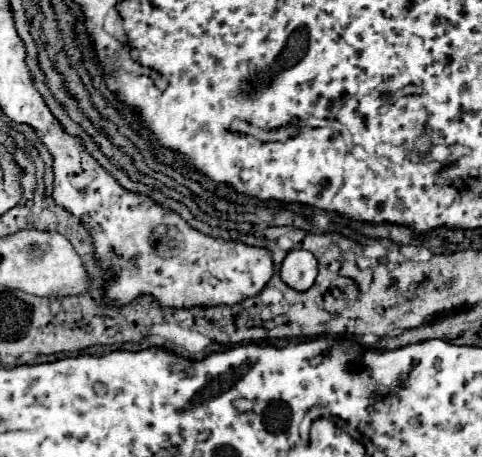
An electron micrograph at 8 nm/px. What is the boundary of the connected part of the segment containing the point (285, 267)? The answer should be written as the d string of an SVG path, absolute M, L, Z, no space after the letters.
M290 250L282 262L280 276L294 290L308 290L318 274L318 262L308 250Z

